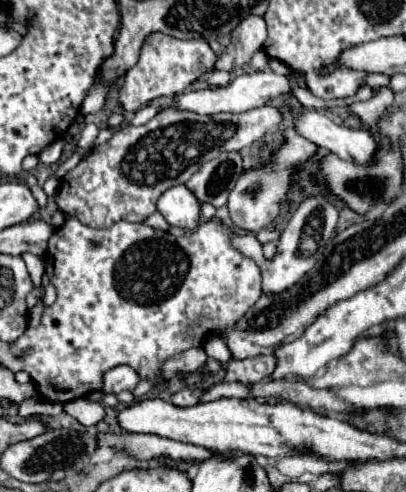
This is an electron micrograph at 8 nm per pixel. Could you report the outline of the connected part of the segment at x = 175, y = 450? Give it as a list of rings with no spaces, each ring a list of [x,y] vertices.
[[[98,435],[98,445],[108,445],[114,449],[124,449],[130,455],[136,455],[140,459],[152,459],[158,455],[170,457],[174,461],[180,459],[192,459],[192,461],[204,461],[210,457],[210,451],[204,447],[180,443],[180,441],[170,441],[158,435]]]

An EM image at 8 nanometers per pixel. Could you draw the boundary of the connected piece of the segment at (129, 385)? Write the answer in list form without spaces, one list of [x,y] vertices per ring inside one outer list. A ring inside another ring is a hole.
[[[118,365],[114,369],[108,369],[104,373],[104,393],[120,393],[120,391],[132,391],[136,387],[136,383],[140,381],[138,375],[134,373],[132,367],[128,365]]]

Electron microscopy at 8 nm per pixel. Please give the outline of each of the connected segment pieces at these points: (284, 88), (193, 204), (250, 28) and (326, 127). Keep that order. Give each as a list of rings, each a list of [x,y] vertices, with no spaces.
[[[270,69],[266,71],[254,71],[254,73],[244,73],[240,77],[236,77],[234,81],[230,81],[226,87],[214,87],[214,89],[200,89],[200,91],[192,91],[192,93],[184,93],[180,97],[176,97],[174,107],[176,109],[190,109],[194,113],[202,113],[202,115],[210,115],[210,113],[220,113],[220,111],[228,111],[228,113],[242,113],[254,107],[262,107],[266,105],[270,99],[292,93],[294,85],[292,79],[288,75],[278,75]]]
[[[176,185],[162,193],[162,197],[158,199],[158,211],[170,225],[194,231],[200,219],[200,201],[196,199],[192,189],[188,189],[186,185]]]
[[[248,15],[240,25],[230,33],[230,45],[222,55],[218,55],[214,69],[232,71],[234,67],[248,65],[254,51],[262,49],[266,41],[266,23],[258,15]]]
[[[296,99],[290,103],[290,111],[294,115],[294,127],[296,131],[314,141],[318,147],[324,147],[328,151],[332,151],[336,157],[344,159],[344,161],[354,161],[360,165],[370,165],[378,153],[378,143],[372,137],[372,133],[368,133],[366,129],[350,129],[350,127],[342,127],[338,123],[334,123],[332,119],[328,119],[324,113],[318,111],[306,111]]]

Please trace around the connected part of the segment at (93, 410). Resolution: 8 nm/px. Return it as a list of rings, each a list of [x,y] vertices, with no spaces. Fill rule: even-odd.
[[[74,399],[64,403],[64,411],[78,419],[84,427],[94,427],[100,419],[104,419],[104,407],[100,403],[92,403],[86,399]]]

